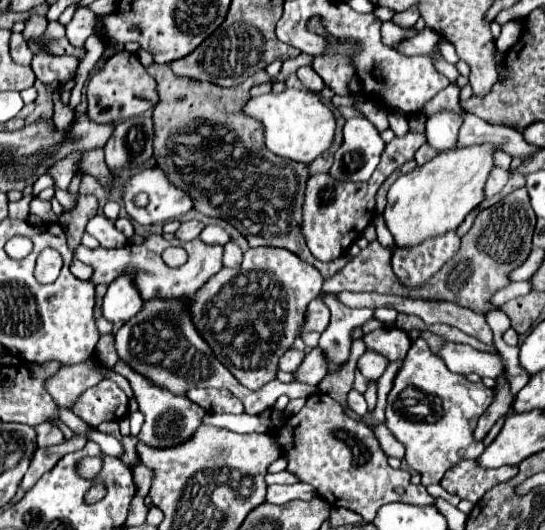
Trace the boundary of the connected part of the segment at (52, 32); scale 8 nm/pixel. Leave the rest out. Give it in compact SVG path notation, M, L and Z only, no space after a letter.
M58 21L48 23L46 32L44 32L44 40L56 40L65 36L65 27Z

